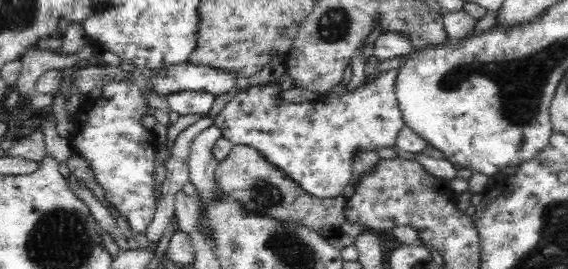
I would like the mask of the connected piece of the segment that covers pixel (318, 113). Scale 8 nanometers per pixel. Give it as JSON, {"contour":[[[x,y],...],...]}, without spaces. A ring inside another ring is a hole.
{"contour":[[[399,68],[383,71],[369,86],[359,86],[353,92],[345,92],[343,85],[333,88],[331,98],[321,96],[311,102],[301,104],[283,104],[279,96],[277,84],[250,87],[240,92],[226,104],[216,116],[214,125],[222,130],[223,136],[234,145],[245,145],[257,149],[263,158],[292,178],[307,194],[315,198],[341,197],[345,186],[352,177],[353,154],[357,150],[375,150],[396,144],[396,136],[403,126],[404,120],[396,94],[394,82],[397,80]]]}

